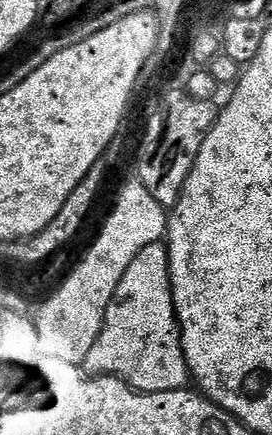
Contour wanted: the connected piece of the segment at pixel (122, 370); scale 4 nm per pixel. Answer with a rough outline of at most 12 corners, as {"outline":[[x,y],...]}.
{"outline":[[161,240],[132,260],[84,364],[139,393],[187,388]]}

